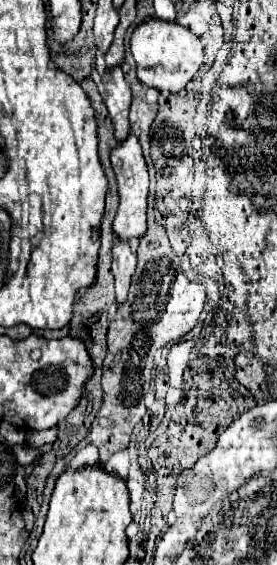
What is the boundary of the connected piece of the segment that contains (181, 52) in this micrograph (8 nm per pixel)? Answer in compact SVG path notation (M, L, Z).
M155 18L145 20L135 28L129 48L137 62L139 82L157 90L169 90L169 92L183 90L185 84L195 76L195 72L203 64L201 40L187 28L179 26L177 22L165 22Z

